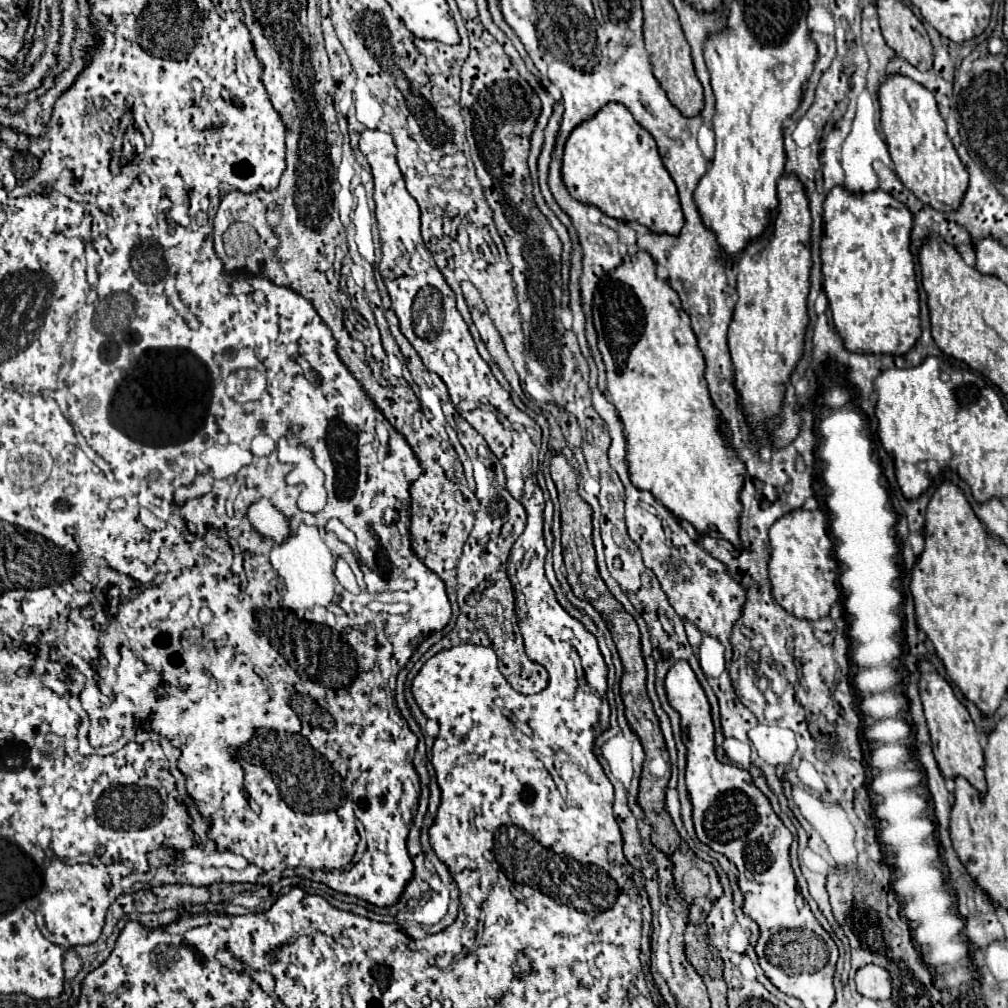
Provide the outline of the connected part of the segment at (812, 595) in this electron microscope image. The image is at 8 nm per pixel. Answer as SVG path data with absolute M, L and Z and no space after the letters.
M818 509L790 511L770 527L770 583L774 597L786 611L792 611L796 617L808 621L826 617L830 613L830 607L840 597L836 583L838 565L826 527L826 515Z

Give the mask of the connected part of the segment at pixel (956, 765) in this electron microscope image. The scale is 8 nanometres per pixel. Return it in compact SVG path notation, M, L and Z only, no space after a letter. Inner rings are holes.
M922 673L920 679L920 697L924 705L924 715L928 721L934 757L944 779L964 777L972 787L978 789L980 797L986 795L984 781L984 753L978 743L978 731L966 711L966 707L956 699L952 687L938 673Z

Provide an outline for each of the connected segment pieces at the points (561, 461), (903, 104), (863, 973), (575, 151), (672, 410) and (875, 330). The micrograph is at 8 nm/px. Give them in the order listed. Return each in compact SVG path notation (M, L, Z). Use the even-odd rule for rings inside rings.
M556 455L554 459L552 459L552 463L550 463L550 473L552 473L552 479L554 479L554 483L556 483L556 489L558 489L558 499L560 499L560 509L562 509L562 547L563 549L563 561L564 561L564 551L570 551L570 559L596 559L596 555L594 555L594 545L592 545L592 509L588 507L588 503L584 503L582 499L580 499L580 495L578 495L578 491L576 491L576 473L570 469L570 465L566 463L566 459L564 459L564 455Z
M892 75L880 85L878 99L882 109L880 123L898 179L936 211L958 211L958 203L966 195L968 175L946 135L946 123L940 117L934 95L910 77Z
M872 963L864 965L856 971L854 983L856 983L856 991L870 999L888 999L892 993L892 983L890 983L888 971L878 965L872 965Z
M606 103L594 119L582 121L568 135L562 153L562 181L576 201L596 205L610 217L638 221L654 233L678 235L682 229L684 217L676 185L662 165L656 143L620 103Z
M636 251L634 257L624 259L594 291L592 323L596 329L598 351L606 365L608 393L614 403L628 439L626 461L632 483L638 489L648 489L652 495L670 509L676 517L686 519L698 533L718 539L728 539L740 547L738 491L744 479L742 461L724 445L724 437L716 431L718 411L712 405L704 381L704 357L698 349L696 337L690 327L688 313L682 309L678 293L668 281L658 279L656 263L650 253Z
M834 187L824 201L824 237L820 241L820 259L822 259L822 285L828 297L828 305L832 311L832 321L836 325L838 335L844 339L844 347L848 351L866 351L874 355L906 355L920 337L920 305L918 305L918 287L914 275L914 259L908 249L910 245L910 229L912 229L912 213L898 203L892 195L884 191L870 191L870 193L848 193L844 187Z

